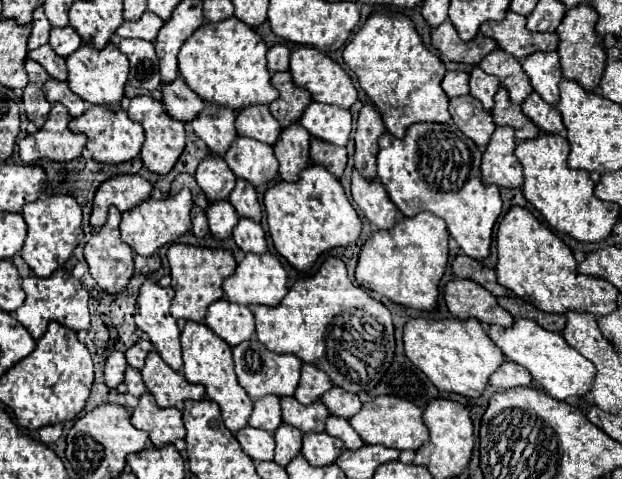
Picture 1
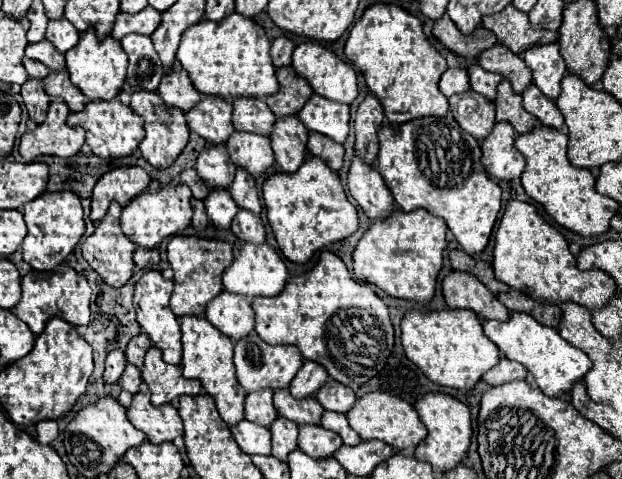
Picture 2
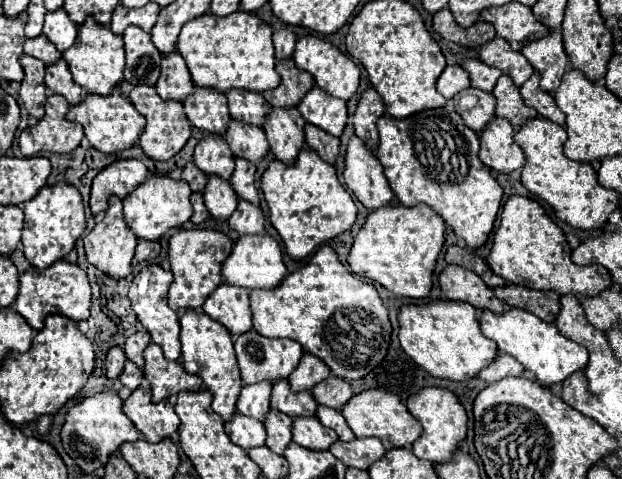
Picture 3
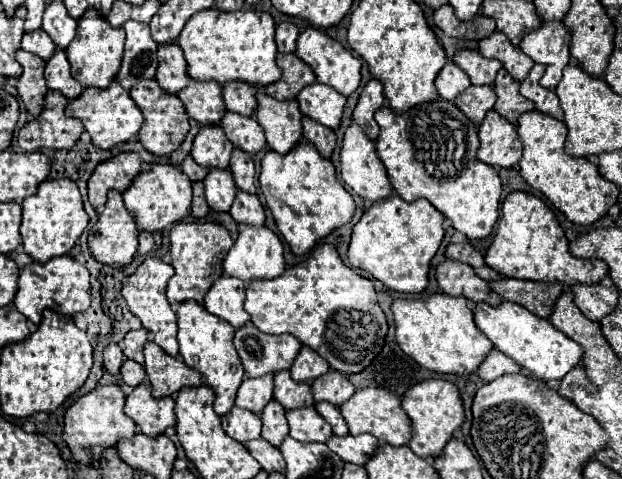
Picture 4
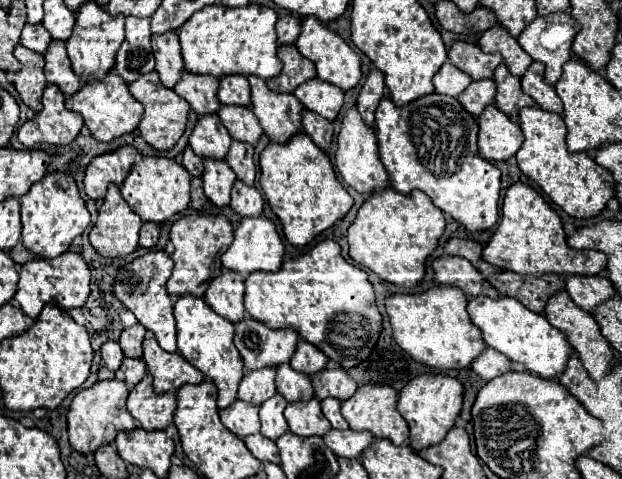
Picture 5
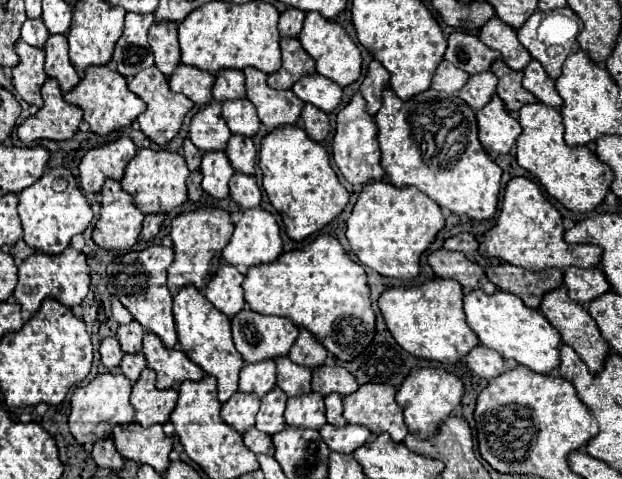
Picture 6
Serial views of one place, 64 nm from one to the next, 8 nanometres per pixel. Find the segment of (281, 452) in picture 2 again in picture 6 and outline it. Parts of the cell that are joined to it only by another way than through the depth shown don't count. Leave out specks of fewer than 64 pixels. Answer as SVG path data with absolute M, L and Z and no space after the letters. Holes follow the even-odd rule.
M276 386L272 392L268 392L262 398L262 406L256 418L256 428L268 436L274 436L276 432L282 432L286 426L284 422L284 410L286 410L286 396L284 392Z

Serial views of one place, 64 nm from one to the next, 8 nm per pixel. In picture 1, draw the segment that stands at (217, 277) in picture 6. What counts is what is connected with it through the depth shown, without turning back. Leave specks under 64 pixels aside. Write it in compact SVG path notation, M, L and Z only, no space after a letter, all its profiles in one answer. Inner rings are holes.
M218 300L208 306L204 324L226 344L236 348L254 334L254 314L248 306L232 304L228 300Z

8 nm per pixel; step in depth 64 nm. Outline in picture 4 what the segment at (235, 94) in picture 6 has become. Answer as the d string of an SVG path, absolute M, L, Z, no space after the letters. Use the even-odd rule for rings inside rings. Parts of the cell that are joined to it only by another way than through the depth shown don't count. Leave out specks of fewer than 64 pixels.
M232 82L222 88L222 96L224 96L228 112L236 112L242 116L254 116L256 108L258 108L256 88L248 86L248 84Z

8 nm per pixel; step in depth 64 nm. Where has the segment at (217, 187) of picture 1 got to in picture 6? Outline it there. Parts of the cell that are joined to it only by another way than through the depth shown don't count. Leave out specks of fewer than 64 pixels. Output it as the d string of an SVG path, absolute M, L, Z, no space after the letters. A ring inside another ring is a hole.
M212 102L206 108L198 110L190 124L190 140L202 152L226 150L232 132L220 116L220 102Z

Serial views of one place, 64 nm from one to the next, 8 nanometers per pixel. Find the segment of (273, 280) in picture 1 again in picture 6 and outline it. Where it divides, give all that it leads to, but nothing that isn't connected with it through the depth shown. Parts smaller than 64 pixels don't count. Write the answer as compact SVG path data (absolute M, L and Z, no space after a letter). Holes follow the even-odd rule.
M264 208L242 212L222 260L248 270L256 264L270 264L282 254L282 238L276 218Z

